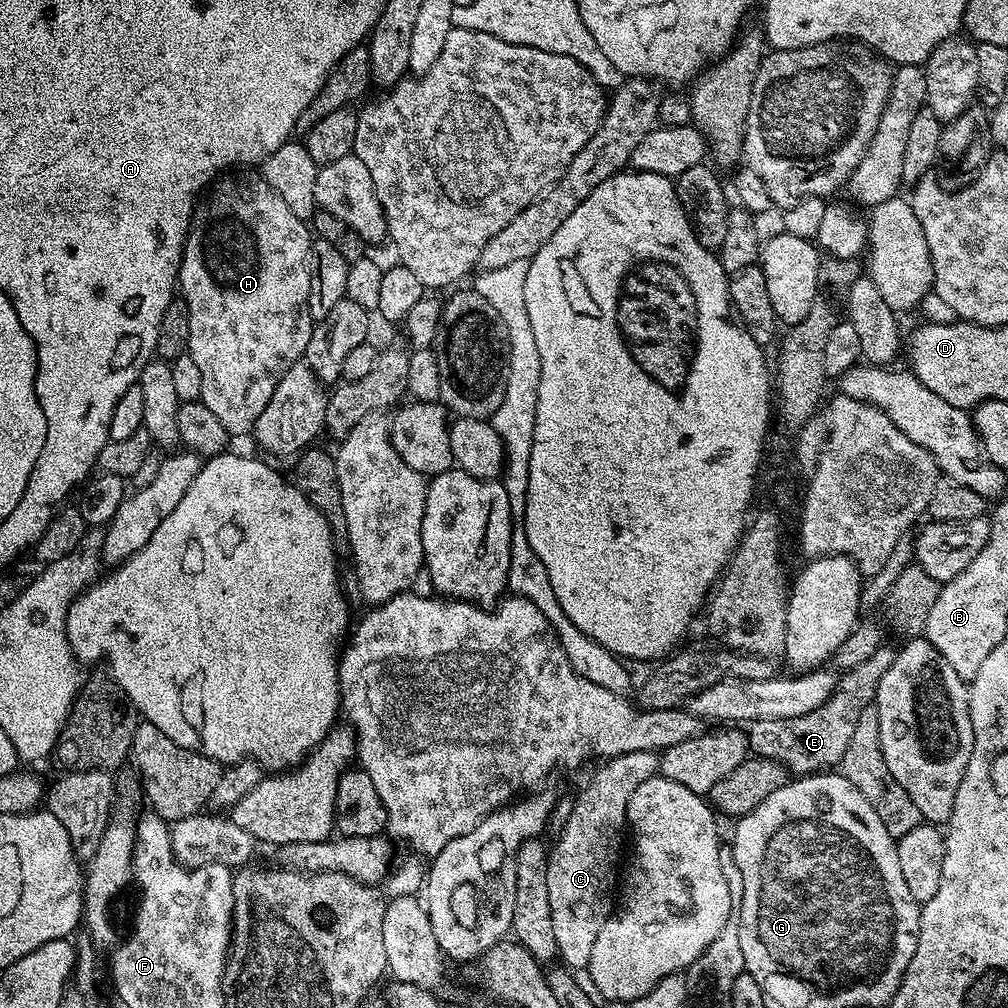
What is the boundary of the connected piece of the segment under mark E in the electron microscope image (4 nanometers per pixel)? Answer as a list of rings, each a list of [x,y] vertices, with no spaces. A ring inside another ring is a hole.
[[[882,646],[862,662],[862,666],[847,669],[836,681],[836,691],[832,697],[818,710],[810,710],[808,714],[781,720],[753,720],[747,725],[749,749],[757,757],[766,760],[777,760],[797,777],[819,774],[837,767],[846,754],[846,746],[850,746],[850,737],[854,734],[854,726],[858,718],[876,699],[876,691],[882,682],[882,674],[890,670],[896,661],[897,649]]]

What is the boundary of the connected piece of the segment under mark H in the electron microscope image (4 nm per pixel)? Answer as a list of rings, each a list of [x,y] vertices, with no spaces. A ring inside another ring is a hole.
[[[244,170],[241,176],[224,174],[219,177],[203,193],[202,199],[192,209],[192,221],[188,227],[188,234],[184,238],[184,253],[180,259],[180,274],[178,277],[178,292],[186,302],[190,314],[190,338],[188,339],[187,355],[194,358],[198,370],[202,373],[202,394],[199,403],[206,405],[222,426],[233,437],[240,436],[243,432],[251,433],[258,422],[258,414],[266,410],[266,402],[270,402],[278,382],[282,382],[282,374],[290,370],[303,357],[306,346],[310,346],[314,321],[308,309],[310,298],[310,274],[308,273],[308,245],[310,243],[310,228],[305,221],[292,213],[290,206],[278,198],[276,191],[265,182],[263,175],[251,176],[251,171]]]

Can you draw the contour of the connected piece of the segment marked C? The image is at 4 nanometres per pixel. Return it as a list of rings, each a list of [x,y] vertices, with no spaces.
[[[627,752],[605,759],[601,764],[604,765],[589,778],[588,785],[574,796],[570,818],[566,818],[563,828],[559,829],[557,836],[560,837],[556,845],[551,845],[546,866],[546,894],[550,898],[550,918],[554,921],[554,942],[558,942],[559,959],[572,970],[587,969],[598,930],[602,930],[614,912],[614,893],[618,888],[616,867],[620,864],[620,843],[626,840],[630,794],[634,794],[643,780],[658,772],[658,756],[654,752]]]

